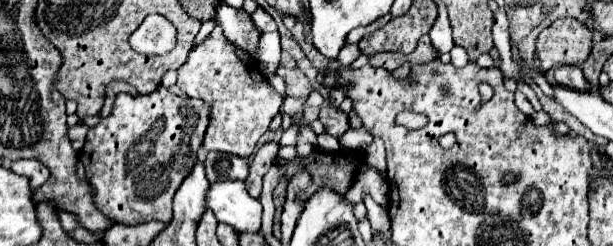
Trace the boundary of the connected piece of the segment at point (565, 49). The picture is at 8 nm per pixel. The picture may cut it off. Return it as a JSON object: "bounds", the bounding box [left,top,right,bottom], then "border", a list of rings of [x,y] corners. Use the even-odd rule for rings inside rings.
{"bounds":[537,18,593,72],"border":[[[575,18],[555,20],[537,38],[537,58],[541,60],[539,70],[547,72],[547,70],[551,70],[555,66],[561,66],[561,64],[581,64],[583,58],[587,58],[591,46],[593,46],[593,42],[591,42],[591,30],[585,24],[581,24]]]}

